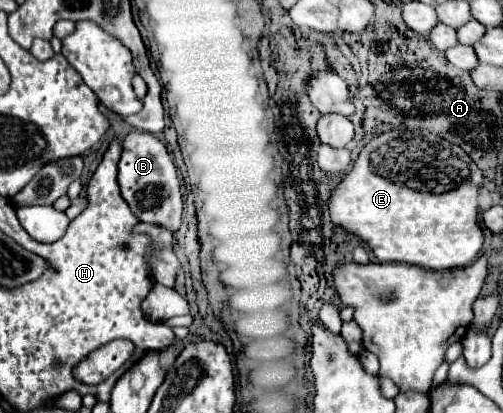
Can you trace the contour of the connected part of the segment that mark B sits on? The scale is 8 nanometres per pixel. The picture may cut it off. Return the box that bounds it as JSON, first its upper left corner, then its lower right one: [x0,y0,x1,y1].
[118,131,184,235]

